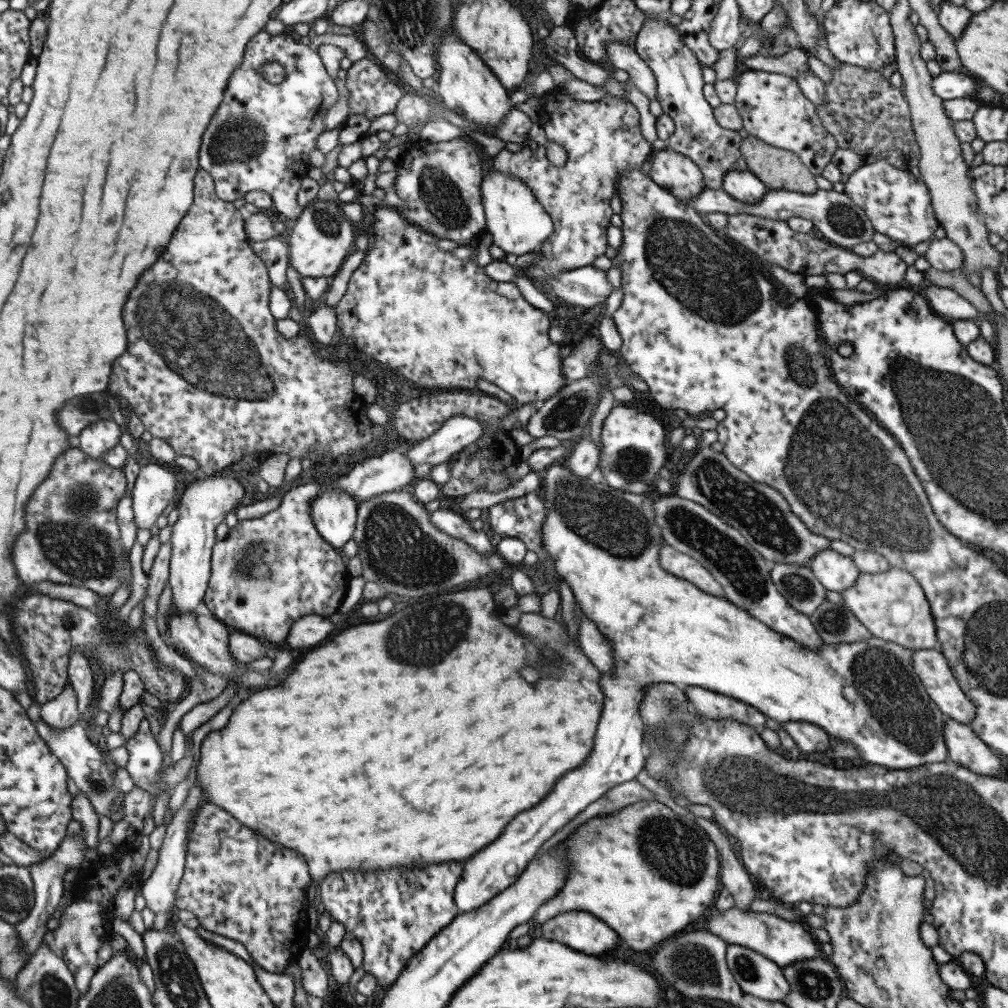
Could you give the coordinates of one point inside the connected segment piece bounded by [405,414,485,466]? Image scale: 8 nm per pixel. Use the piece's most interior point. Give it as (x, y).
(460, 431)

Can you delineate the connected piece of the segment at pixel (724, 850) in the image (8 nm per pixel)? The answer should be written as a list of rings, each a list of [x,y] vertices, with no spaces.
[[[695,817],[697,823],[705,830],[708,837],[715,842],[720,852],[719,860],[722,862],[719,878],[722,886],[726,887],[735,900],[736,908],[743,911],[750,911],[750,903],[754,898],[754,884],[750,873],[738,860],[731,839],[727,833],[713,820],[703,817]]]

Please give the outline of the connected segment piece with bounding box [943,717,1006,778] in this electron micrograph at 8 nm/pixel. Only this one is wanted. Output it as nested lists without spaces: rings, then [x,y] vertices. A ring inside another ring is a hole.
[[[947,717],[943,737],[949,754],[948,761],[956,762],[972,772],[1003,778],[1006,770],[1002,760],[971,729],[971,726]]]

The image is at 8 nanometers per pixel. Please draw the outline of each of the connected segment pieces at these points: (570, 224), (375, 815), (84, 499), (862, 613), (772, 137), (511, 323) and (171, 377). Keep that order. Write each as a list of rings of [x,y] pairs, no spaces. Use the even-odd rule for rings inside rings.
[[[555,89],[541,97],[541,101],[544,104],[541,104],[538,112],[540,117],[538,124],[544,129],[546,139],[550,143],[558,144],[566,150],[568,154],[566,165],[562,168],[550,167],[546,148],[540,145],[535,152],[528,147],[505,148],[493,158],[493,168],[517,176],[524,184],[527,184],[536,200],[546,208],[546,213],[554,222],[554,232],[534,252],[539,254],[539,259],[528,265],[525,270],[526,277],[532,279],[538,286],[540,286],[540,280],[564,271],[592,265],[596,258],[604,255],[609,245],[606,232],[611,226],[610,219],[613,215],[610,200],[614,194],[618,193],[615,184],[623,172],[631,169],[641,170],[647,157],[654,152],[653,144],[647,142],[641,134],[640,114],[628,99],[602,97],[597,101],[584,102],[564,96],[562,92]]]
[[[488,588],[445,593],[444,596],[436,596],[432,600],[424,600],[420,604],[408,606],[396,612],[392,618],[388,616],[386,620],[380,620],[376,624],[360,624],[348,628],[328,644],[306,654],[280,686],[252,694],[234,710],[230,722],[226,724],[226,728],[222,728],[222,732],[210,731],[202,740],[196,776],[203,790],[204,802],[208,800],[212,804],[218,804],[226,812],[230,812],[240,824],[254,828],[270,842],[298,850],[308,862],[311,884],[315,885],[320,885],[322,879],[330,872],[340,872],[340,870],[386,870],[396,866],[467,861],[478,850],[482,850],[492,840],[496,840],[502,834],[504,826],[516,814],[536,806],[552,790],[552,784],[556,784],[556,780],[564,772],[584,764],[594,744],[598,718],[604,705],[602,702],[606,700],[601,687],[602,673],[580,652],[580,648],[576,648],[572,638],[558,624],[558,619],[546,618],[540,613],[524,612],[518,624],[520,634],[514,632],[512,636],[508,636],[510,628],[504,628],[504,624],[492,616],[492,610],[497,606],[494,602]],[[540,644],[556,650],[564,660],[558,658],[560,664],[558,676],[552,676],[550,680],[544,678],[536,684],[528,684],[524,678],[520,678],[518,670],[524,666],[524,662],[528,666],[536,666],[536,662],[542,660]]]
[[[74,446],[67,451],[64,451],[58,458],[53,462],[49,477],[38,484],[38,488],[34,490],[34,496],[30,500],[26,501],[25,506],[25,531],[22,531],[22,536],[14,541],[12,549],[12,561],[14,561],[14,569],[18,573],[18,577],[22,580],[28,591],[31,594],[36,594],[36,588],[38,584],[50,583],[50,584],[66,584],[70,586],[78,586],[83,588],[88,588],[92,590],[96,595],[102,597],[110,597],[120,586],[128,586],[132,589],[132,573],[130,565],[130,551],[123,550],[120,540],[121,532],[119,531],[118,521],[117,521],[117,504],[119,500],[125,496],[126,490],[126,477],[124,471],[121,468],[114,468],[106,462],[98,459],[92,459],[88,455],[84,454],[78,446]]]
[[[891,567],[882,573],[859,572],[858,579],[854,580],[854,586],[840,593],[843,599],[843,606],[852,611],[857,620],[876,638],[882,638],[888,642],[896,642],[904,648],[912,650],[937,648],[937,635],[934,618],[928,600],[920,584],[910,573]]]
[[[747,69],[738,71],[735,79],[734,106],[742,118],[743,128],[770,146],[794,152],[815,177],[821,175],[836,153],[836,140],[826,130],[815,105],[806,99],[796,80],[782,73]]]
[[[381,205],[375,209],[376,222],[374,222],[373,247],[366,253],[366,258],[362,260],[362,266],[357,268],[350,277],[345,295],[333,306],[336,311],[337,328],[346,337],[354,338],[355,346],[364,352],[366,356],[386,364],[386,366],[397,370],[398,376],[405,376],[419,386],[429,386],[432,388],[462,388],[470,392],[477,391],[476,382],[483,378],[502,388],[516,398],[515,406],[522,406],[528,403],[542,403],[549,399],[556,391],[560,391],[566,386],[569,380],[563,376],[563,356],[560,346],[552,343],[548,330],[550,330],[550,315],[542,310],[538,310],[530,304],[519,291],[519,288],[510,282],[496,282],[485,273],[485,268],[478,266],[476,261],[460,259],[454,256],[452,251],[442,250],[438,246],[439,238],[424,232],[424,230],[406,222],[395,208]]]
[[[200,168],[198,172],[196,172],[196,180],[194,180],[194,188],[193,188],[194,200],[190,205],[188,212],[186,212],[186,216],[182,218],[180,224],[178,224],[178,228],[176,228],[176,232],[170,237],[170,244],[166,246],[164,252],[162,252],[162,256],[158,258],[158,262],[156,264],[152,264],[152,268],[150,270],[146,270],[146,272],[142,272],[142,276],[138,278],[138,284],[132,288],[132,292],[130,292],[130,296],[126,298],[126,304],[124,304],[124,318],[122,318],[122,322],[126,324],[126,336],[128,336],[128,346],[127,350],[124,351],[124,354],[114,362],[114,366],[110,375],[110,380],[107,386],[107,391],[114,396],[118,396],[120,399],[124,400],[127,405],[133,409],[133,414],[137,419],[141,420],[141,424],[144,424],[145,433],[150,433],[154,438],[162,438],[162,440],[166,440],[170,444],[170,446],[174,449],[174,452],[180,456],[190,456],[190,458],[194,458],[196,462],[201,466],[200,470],[204,472],[204,474],[211,475],[212,473],[217,473],[220,470],[234,466],[235,462],[238,462],[244,455],[261,453],[262,451],[266,451],[268,454],[272,453],[284,453],[289,454],[290,458],[300,457],[302,458],[308,456],[308,458],[312,458],[313,462],[322,462],[327,458],[340,458],[341,454],[346,454],[350,452],[350,450],[356,450],[356,448],[364,448],[368,445],[372,445],[373,443],[379,444],[380,438],[382,435],[386,435],[387,432],[383,428],[382,424],[375,424],[368,419],[366,415],[366,410],[368,410],[369,405],[364,402],[364,400],[354,392],[354,385],[352,379],[354,376],[352,375],[352,370],[346,366],[336,366],[336,364],[332,364],[328,360],[318,356],[316,352],[314,352],[314,346],[308,339],[305,337],[300,337],[297,335],[296,337],[286,339],[283,335],[276,330],[275,324],[276,319],[270,313],[270,309],[268,307],[268,301],[270,298],[270,289],[271,289],[271,280],[268,277],[267,266],[262,262],[262,259],[253,251],[251,247],[251,241],[249,240],[249,236],[246,235],[243,218],[236,207],[232,203],[226,202],[225,200],[220,200],[217,197],[215,191],[215,182],[213,178],[210,176],[209,172]]]

